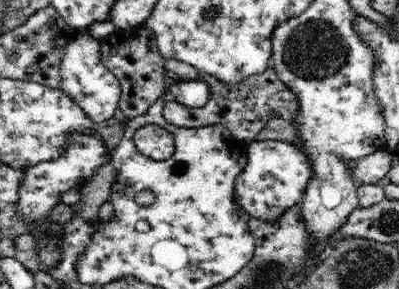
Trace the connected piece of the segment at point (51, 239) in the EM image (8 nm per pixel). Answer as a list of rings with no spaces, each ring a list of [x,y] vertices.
[[[95,128],[89,133],[71,133],[62,146],[62,153],[50,161],[38,162],[23,171],[24,181],[18,187],[17,211],[26,221],[27,229],[37,240],[37,259],[42,271],[55,268],[64,256],[63,237],[65,227],[51,222],[51,210],[61,203],[61,197],[69,189],[85,187],[88,178],[97,173],[103,165],[112,161],[113,149],[108,149],[104,138],[96,133]]]

